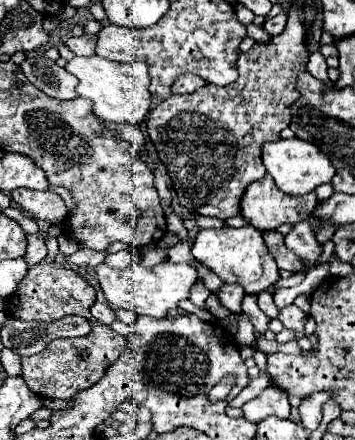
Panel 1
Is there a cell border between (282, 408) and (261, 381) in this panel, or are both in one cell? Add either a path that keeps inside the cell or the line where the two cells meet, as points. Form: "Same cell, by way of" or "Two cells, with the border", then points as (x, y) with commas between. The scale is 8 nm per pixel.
Two cells, with the border (242, 407), (246, 402), (262, 394), (269, 386), (269, 383), (271, 383)

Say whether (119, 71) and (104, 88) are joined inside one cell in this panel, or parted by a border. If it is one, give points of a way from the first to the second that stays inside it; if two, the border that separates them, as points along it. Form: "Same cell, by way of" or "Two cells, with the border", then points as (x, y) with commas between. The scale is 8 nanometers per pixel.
Same cell, by way of (109, 79)

